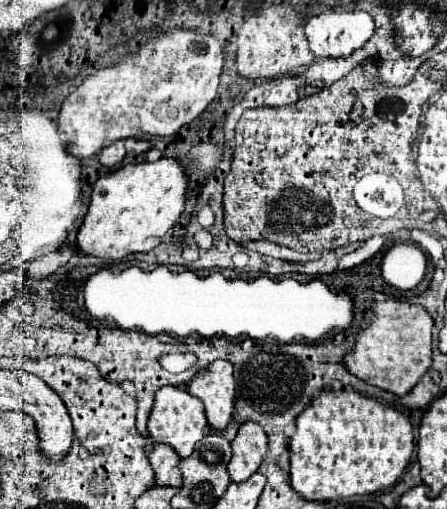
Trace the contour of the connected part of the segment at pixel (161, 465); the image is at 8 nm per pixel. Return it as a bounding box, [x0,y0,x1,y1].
[149,443,183,487]

